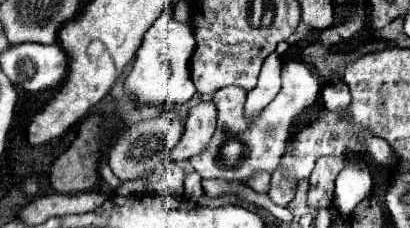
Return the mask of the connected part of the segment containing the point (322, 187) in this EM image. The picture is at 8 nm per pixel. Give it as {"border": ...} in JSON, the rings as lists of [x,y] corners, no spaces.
{"border":[[[322,156],[310,176],[308,204],[312,208],[328,208],[334,198],[334,180],[344,164],[344,156]]]}

